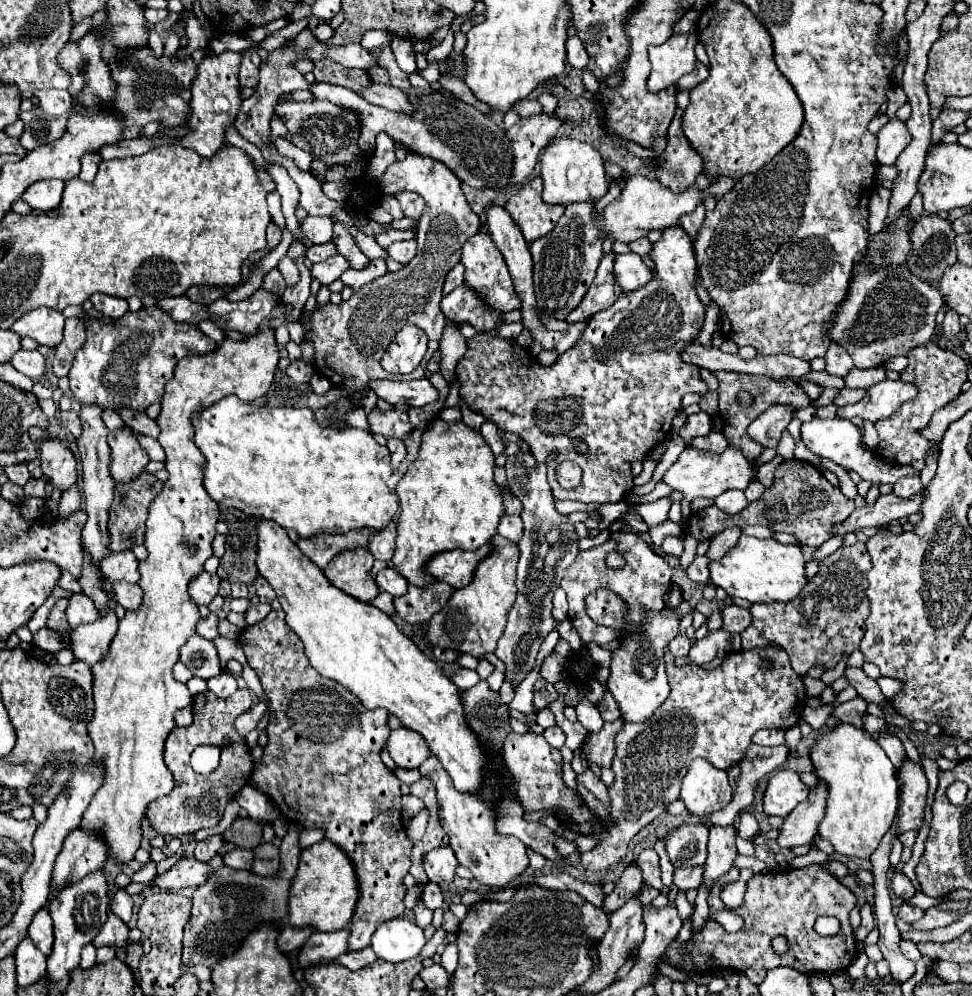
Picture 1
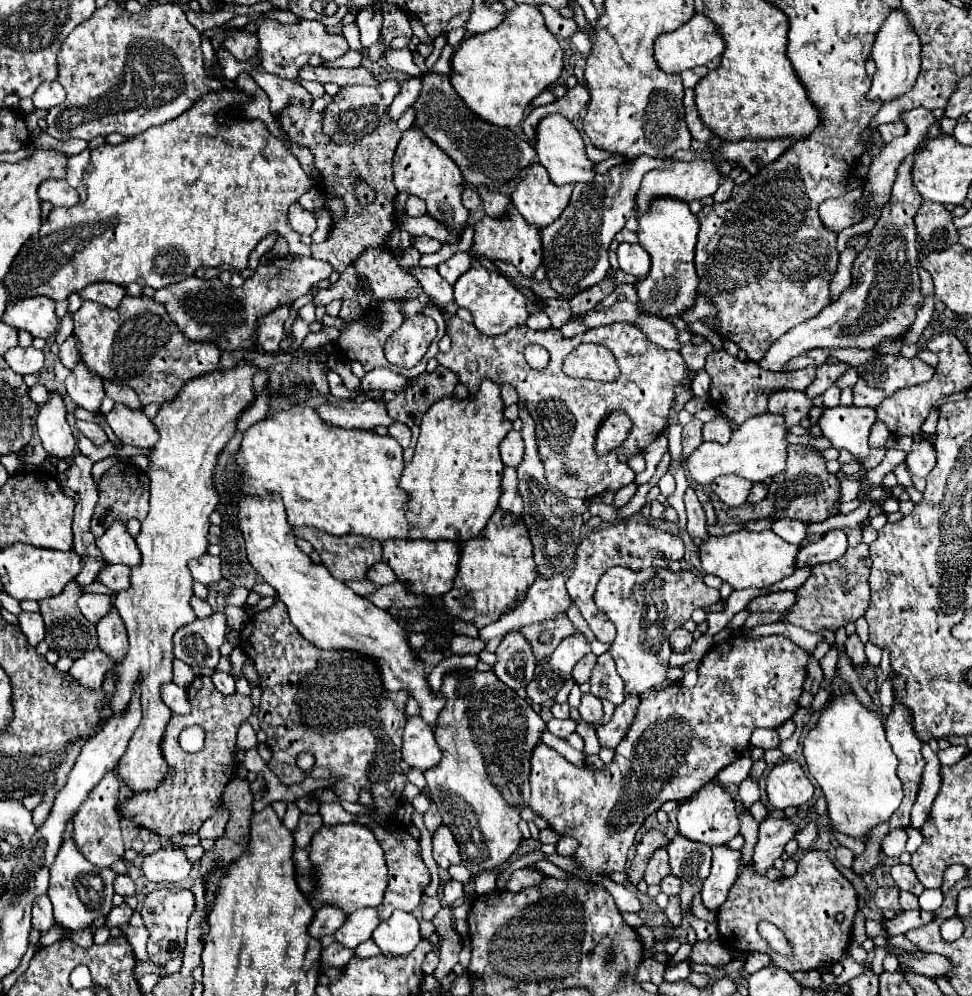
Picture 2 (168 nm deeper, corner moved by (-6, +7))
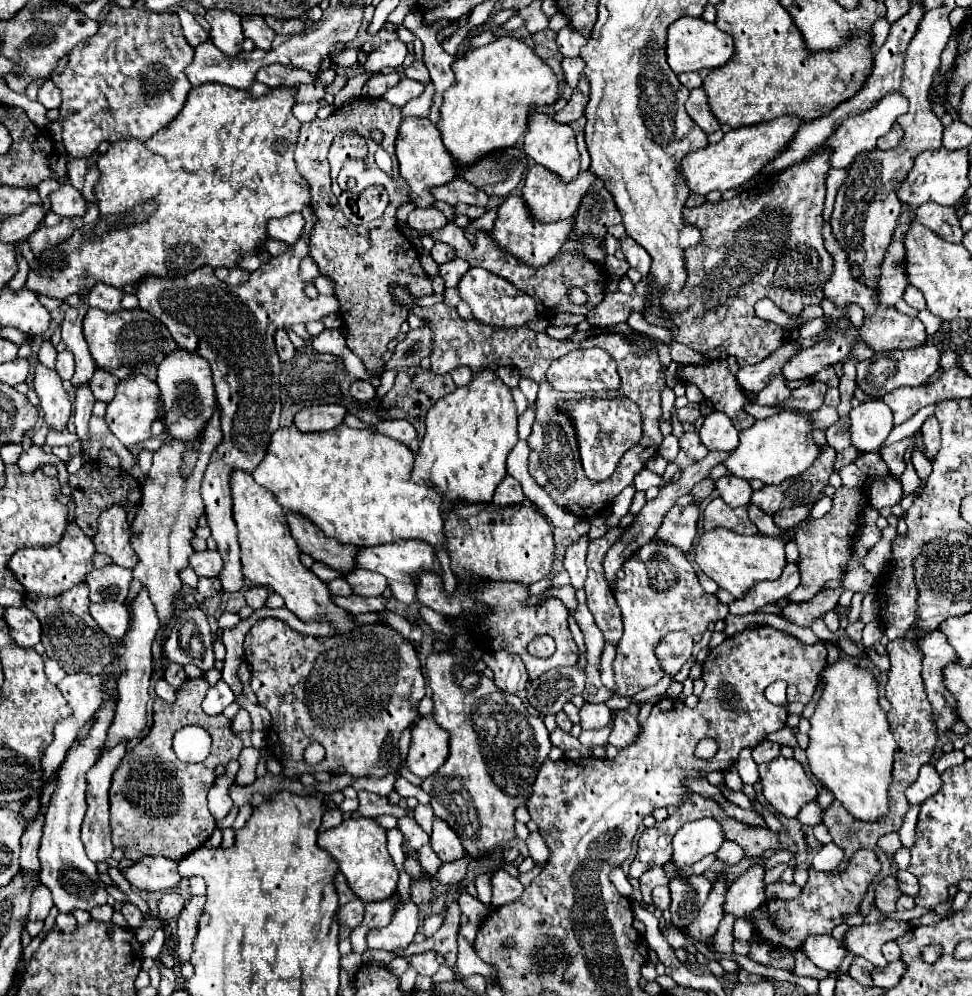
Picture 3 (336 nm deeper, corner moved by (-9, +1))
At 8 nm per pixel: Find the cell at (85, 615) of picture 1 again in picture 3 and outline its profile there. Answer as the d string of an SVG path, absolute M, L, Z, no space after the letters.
M99 602L99 604L91 604L89 606L89 614L93 616L93 620L101 626L101 630L107 636L121 638L121 636L125 636L127 628L129 628L127 608L121 602Z

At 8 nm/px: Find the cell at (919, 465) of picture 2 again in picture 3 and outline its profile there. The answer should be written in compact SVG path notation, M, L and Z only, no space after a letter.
M929 416L921 428L921 440L925 446L925 458L933 460L939 452L939 444L941 444L941 434L939 434L939 422L935 416Z

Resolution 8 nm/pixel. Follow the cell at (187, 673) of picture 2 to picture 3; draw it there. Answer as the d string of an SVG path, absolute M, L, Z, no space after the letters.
M169 662L169 664L165 666L163 676L165 676L165 680L167 680L167 682L169 682L169 684L171 684L175 690L179 690L179 688L185 684L185 680L187 680L185 670L183 670L181 666L173 664L173 662Z

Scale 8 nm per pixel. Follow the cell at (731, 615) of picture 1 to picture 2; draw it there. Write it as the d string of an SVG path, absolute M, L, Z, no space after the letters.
M790 590L790 592L772 592L772 594L766 594L766 596L760 596L760 598L752 600L748 610L750 612L768 612L768 610L784 612L784 610L790 610L794 606L794 600L796 600L794 590Z

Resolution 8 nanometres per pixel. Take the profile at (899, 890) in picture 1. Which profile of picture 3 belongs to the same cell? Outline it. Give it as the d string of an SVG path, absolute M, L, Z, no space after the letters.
M899 870L897 880L899 880L899 888L901 888L903 894L909 894L913 898L919 894L919 882L909 870Z

